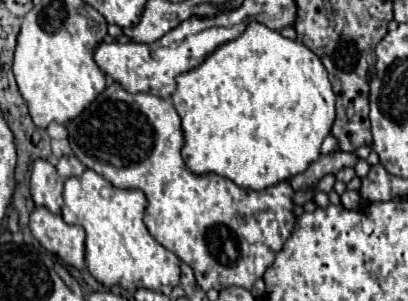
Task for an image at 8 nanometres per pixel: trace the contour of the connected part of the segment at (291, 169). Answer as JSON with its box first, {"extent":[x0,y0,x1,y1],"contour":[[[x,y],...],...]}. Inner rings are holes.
{"extent":[171,22,335,190],"contour":[[[251,22],[249,26],[247,26],[247,30],[239,36],[239,38],[235,38],[235,40],[231,40],[231,42],[227,42],[227,44],[223,44],[223,46],[219,46],[213,54],[209,54],[207,58],[205,58],[205,62],[201,64],[201,66],[197,66],[195,70],[189,70],[189,72],[185,72],[185,74],[181,74],[179,78],[177,78],[177,90],[175,90],[175,94],[171,96],[171,102],[173,102],[173,106],[175,106],[175,110],[177,110],[177,114],[179,114],[179,118],[181,118],[181,124],[183,124],[183,132],[185,132],[185,146],[183,146],[183,160],[185,160],[185,164],[187,164],[187,168],[191,170],[191,172],[195,172],[195,174],[207,174],[207,172],[215,172],[215,174],[219,174],[219,176],[225,176],[225,178],[229,178],[229,180],[233,180],[237,186],[241,186],[241,188],[251,188],[251,190],[263,190],[263,188],[267,188],[267,186],[273,186],[273,184],[279,184],[279,182],[283,182],[283,180],[289,180],[291,176],[295,176],[295,174],[301,174],[313,160],[317,160],[317,156],[321,154],[319,152],[319,148],[321,148],[321,142],[323,142],[323,138],[331,132],[331,126],[333,126],[333,122],[335,122],[335,94],[333,94],[333,90],[331,90],[331,82],[329,82],[329,78],[327,78],[327,72],[325,72],[325,68],[323,68],[323,64],[321,64],[321,60],[309,50],[309,48],[305,48],[301,42],[295,42],[295,40],[289,40],[289,38],[285,38],[285,36],[281,36],[277,30],[271,30],[271,28],[267,28],[265,24],[259,24],[259,22]]]}

